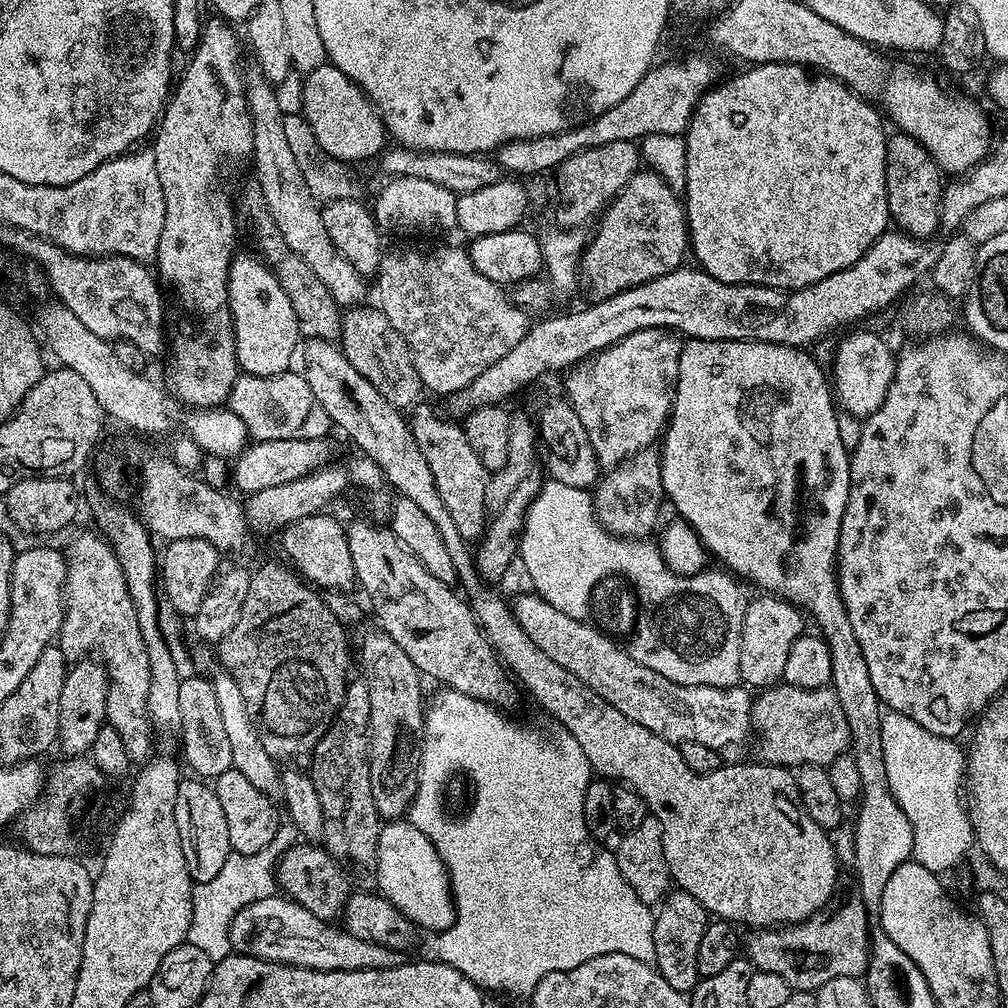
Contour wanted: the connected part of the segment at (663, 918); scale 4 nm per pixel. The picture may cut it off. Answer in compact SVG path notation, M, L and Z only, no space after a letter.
M679 890L669 891L660 901L652 925L654 926L654 950L656 951L656 971L674 986L674 990L685 994L700 983L702 977L698 970L698 946L702 943L702 934L706 934L710 923L710 913L690 894Z

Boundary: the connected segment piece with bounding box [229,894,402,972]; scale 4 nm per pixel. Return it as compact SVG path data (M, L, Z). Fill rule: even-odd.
M283 894L251 902L237 912L230 926L229 936L237 953L259 960L272 960L275 964L293 964L299 968L323 972L393 968L402 960L397 949L354 938L354 934L344 931L343 927L310 914L310 910L298 906Z

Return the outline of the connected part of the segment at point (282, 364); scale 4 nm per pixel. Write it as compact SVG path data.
M233 255L232 265L228 268L228 311L232 313L232 335L236 337L236 363L241 373L249 376L277 376L293 367L292 359L297 359L298 349L302 344L302 325L296 317L286 290L278 278L269 270L259 255Z

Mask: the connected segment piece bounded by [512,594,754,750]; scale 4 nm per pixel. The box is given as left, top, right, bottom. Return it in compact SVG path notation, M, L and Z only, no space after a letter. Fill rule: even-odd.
M540 595L520 596L512 604L512 613L526 630L530 642L554 658L558 666L566 666L570 674L578 674L594 694L606 698L610 706L622 710L626 718L646 726L658 738L677 746L686 742L702 742L717 750L725 750L731 744L740 744L753 731L752 701L753 693L747 687L715 688L714 686L686 686L662 678L658 670L642 666L631 651L612 644L608 636L603 636L596 628L584 624L583 619L562 614Z

